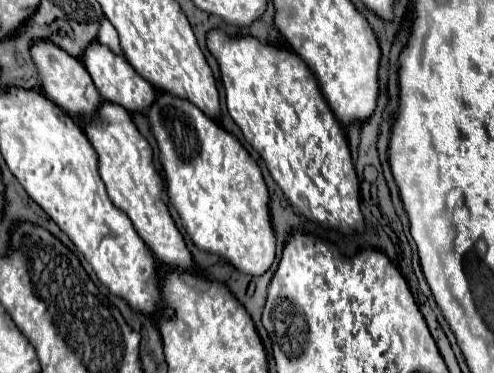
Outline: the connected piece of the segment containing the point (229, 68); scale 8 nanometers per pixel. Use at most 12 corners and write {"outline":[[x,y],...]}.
{"outline":[[208,33],[230,117],[300,213],[360,233],[348,141],[308,65]]}

